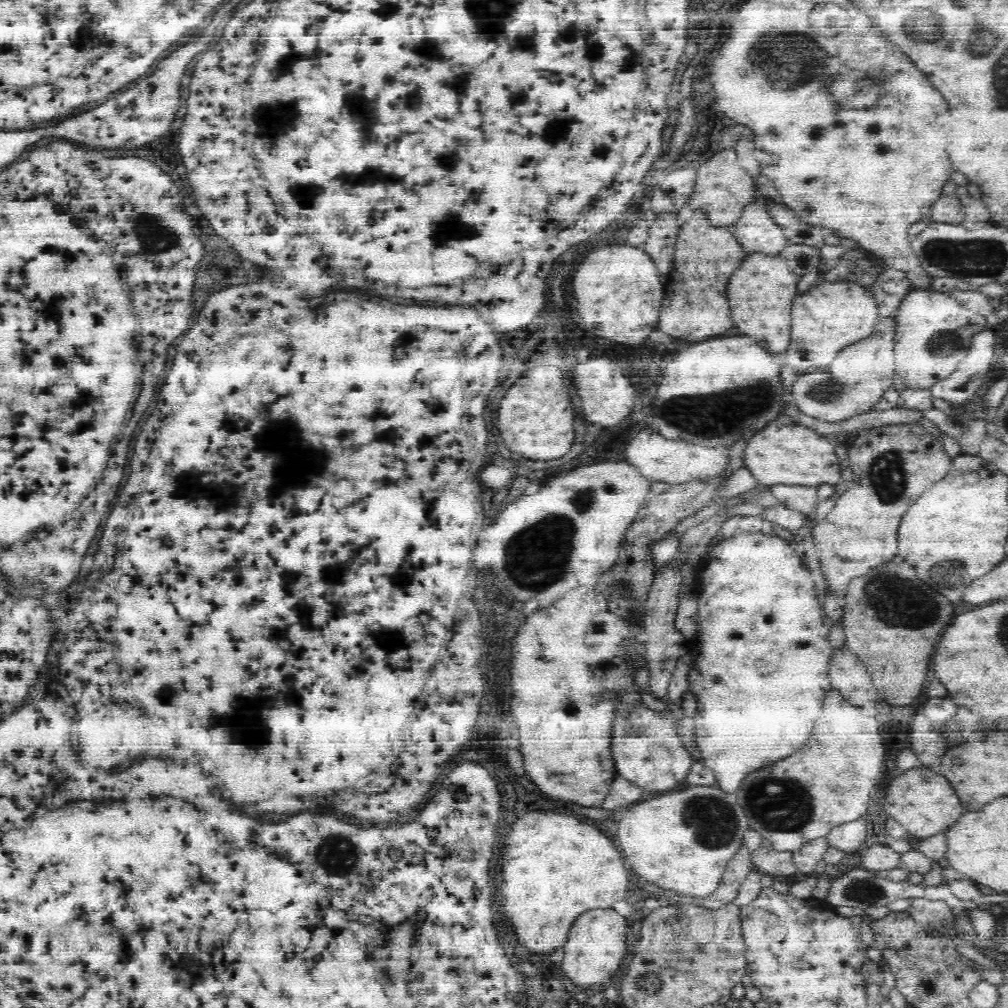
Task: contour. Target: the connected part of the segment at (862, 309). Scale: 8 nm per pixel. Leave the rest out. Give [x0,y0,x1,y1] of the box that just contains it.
[785,284,879,375]

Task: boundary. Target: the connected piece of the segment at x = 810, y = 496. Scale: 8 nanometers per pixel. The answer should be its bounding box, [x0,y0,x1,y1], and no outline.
[768,484,817,519]

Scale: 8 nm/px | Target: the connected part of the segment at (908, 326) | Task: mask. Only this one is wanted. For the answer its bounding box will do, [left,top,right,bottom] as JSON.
[893,288,989,389]

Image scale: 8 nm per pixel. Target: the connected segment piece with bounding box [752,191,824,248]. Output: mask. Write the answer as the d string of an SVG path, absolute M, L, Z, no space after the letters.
M756 191L752 203L760 203L760 206L764 207L773 224L781 229L790 243L818 248L822 246L822 231L798 219L793 210L788 209L778 198L764 197Z

